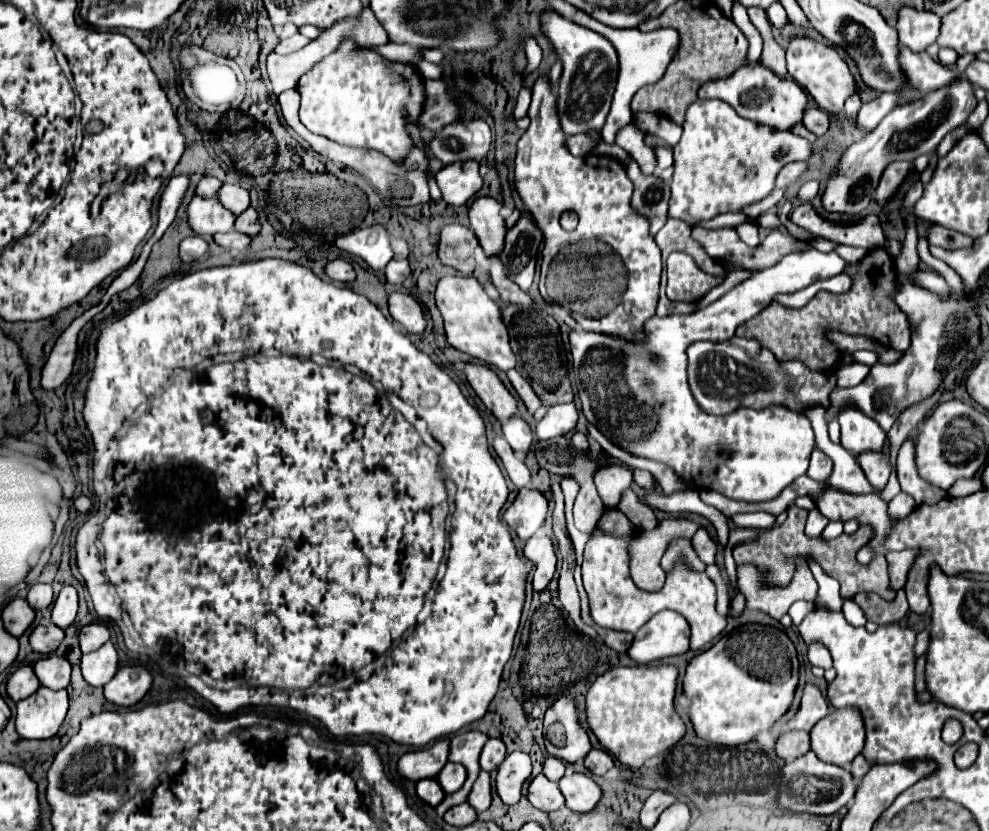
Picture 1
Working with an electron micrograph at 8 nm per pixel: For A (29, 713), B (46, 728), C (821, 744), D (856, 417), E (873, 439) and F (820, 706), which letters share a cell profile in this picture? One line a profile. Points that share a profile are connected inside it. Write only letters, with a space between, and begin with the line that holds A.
A B
C
D E
F

